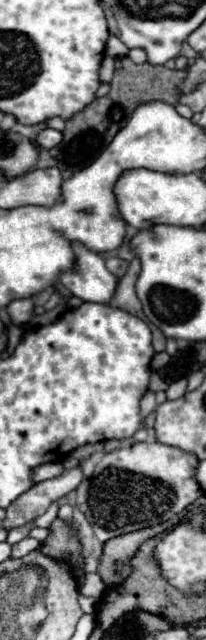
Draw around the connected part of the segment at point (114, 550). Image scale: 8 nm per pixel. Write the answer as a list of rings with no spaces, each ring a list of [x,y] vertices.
[[[170,520],[170,522],[164,522],[160,526],[152,526],[152,528],[144,528],[144,530],[136,530],[132,534],[124,534],[120,538],[112,538],[106,542],[104,546],[104,554],[102,554],[102,560],[100,560],[100,576],[106,584],[110,586],[118,586],[120,580],[112,580],[112,572],[110,572],[110,562],[126,562],[126,558],[132,558],[136,554],[136,550],[150,538],[170,530],[172,526],[176,524],[176,520]]]

